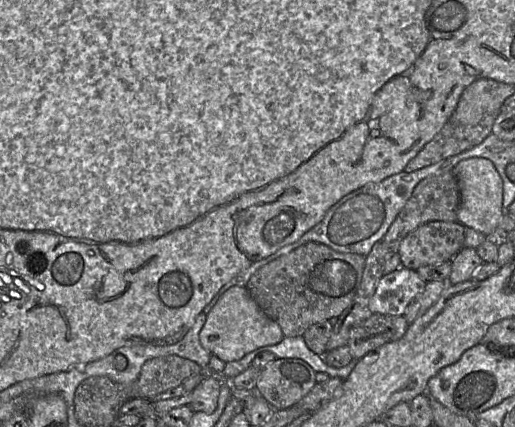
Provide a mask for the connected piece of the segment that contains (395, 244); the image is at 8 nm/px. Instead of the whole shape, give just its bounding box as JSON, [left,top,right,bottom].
[326,171,459,352]

